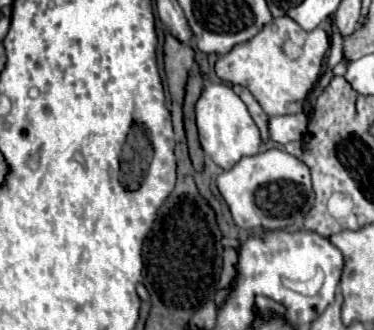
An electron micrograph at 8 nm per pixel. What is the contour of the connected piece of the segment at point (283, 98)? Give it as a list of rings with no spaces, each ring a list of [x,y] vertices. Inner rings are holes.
[[[289,16],[275,18],[255,38],[235,46],[231,52],[219,56],[215,72],[223,82],[245,86],[261,104],[267,116],[297,114],[321,76],[323,58],[329,50],[329,36],[325,30],[303,30]]]

